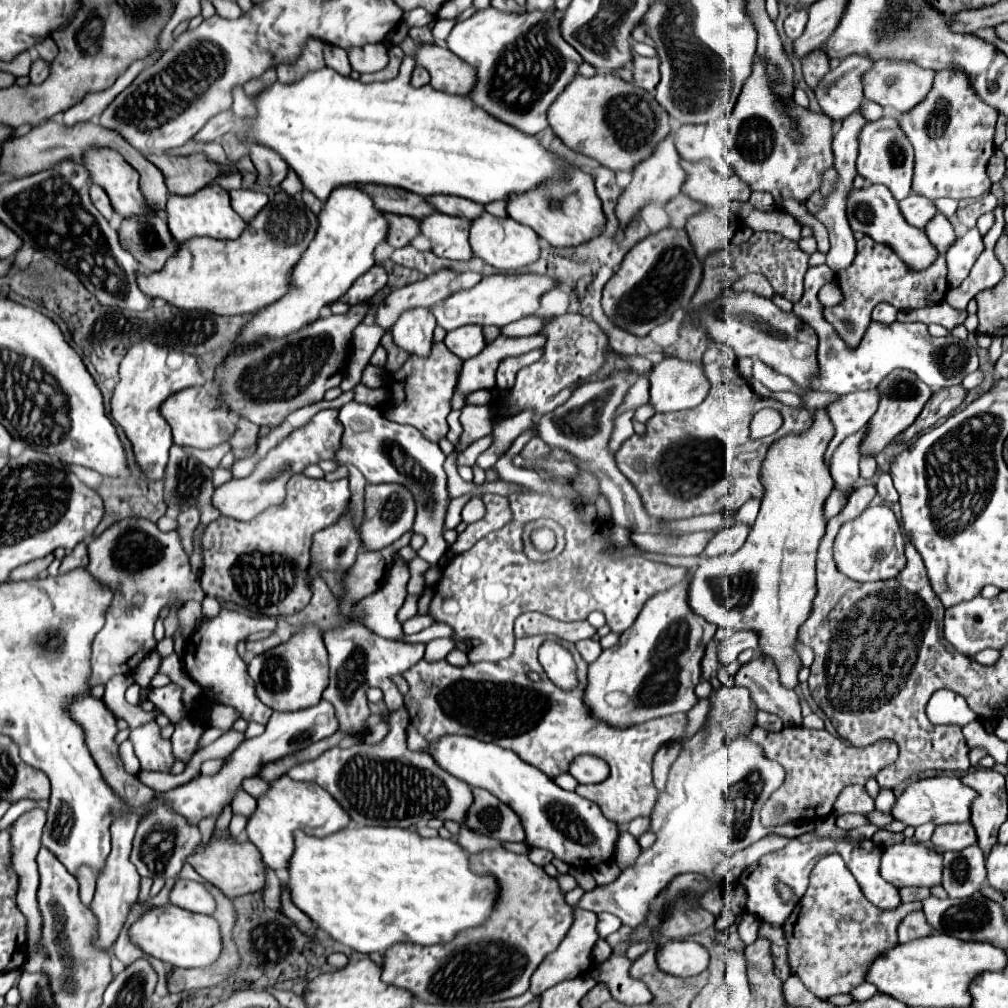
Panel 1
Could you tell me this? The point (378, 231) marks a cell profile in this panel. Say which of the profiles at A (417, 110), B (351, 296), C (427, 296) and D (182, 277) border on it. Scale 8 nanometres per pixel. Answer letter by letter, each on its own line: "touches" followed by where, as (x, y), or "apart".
A: touches (341, 185)
B: touches (356, 279)
C: apart
D: touches (292, 269)

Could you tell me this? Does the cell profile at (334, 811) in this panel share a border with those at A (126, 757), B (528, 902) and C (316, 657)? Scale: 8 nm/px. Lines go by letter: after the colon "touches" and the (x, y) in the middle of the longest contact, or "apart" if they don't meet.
A: apart
B: apart
C: apart

